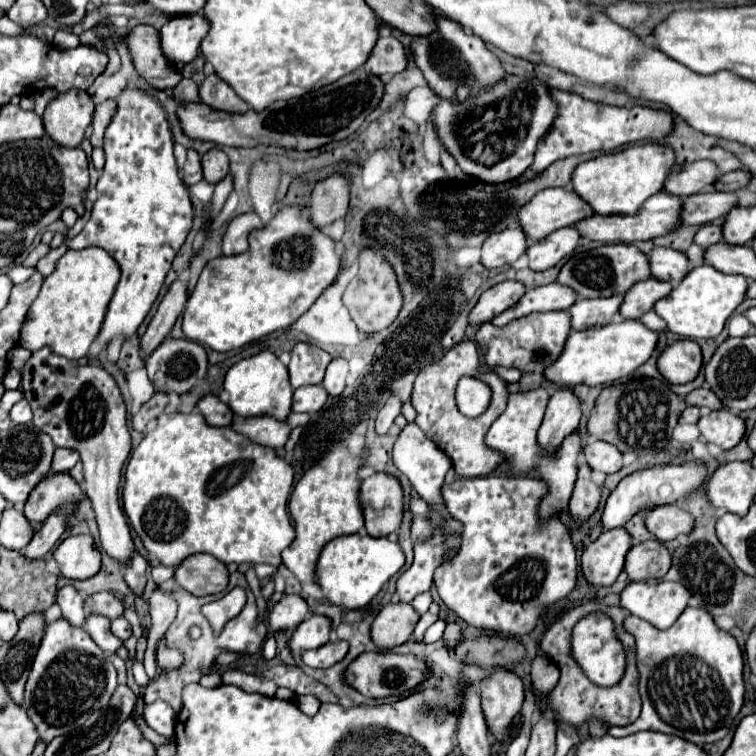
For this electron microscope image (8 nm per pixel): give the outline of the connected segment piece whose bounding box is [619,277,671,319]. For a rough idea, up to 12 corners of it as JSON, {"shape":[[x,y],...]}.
{"shape":[[635,283],[619,307],[623,319],[639,319],[671,283]]}

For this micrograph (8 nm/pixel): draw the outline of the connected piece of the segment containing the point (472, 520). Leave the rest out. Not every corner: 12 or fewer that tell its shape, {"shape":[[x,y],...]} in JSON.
{"shape":[[547,483],[443,485],[463,521],[437,567],[465,623],[529,635],[577,581]]}

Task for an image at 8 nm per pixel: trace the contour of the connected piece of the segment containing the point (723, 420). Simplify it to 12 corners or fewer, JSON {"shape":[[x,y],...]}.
{"shape":[[727,409],[701,415],[705,441],[733,449],[745,435],[741,417]]}

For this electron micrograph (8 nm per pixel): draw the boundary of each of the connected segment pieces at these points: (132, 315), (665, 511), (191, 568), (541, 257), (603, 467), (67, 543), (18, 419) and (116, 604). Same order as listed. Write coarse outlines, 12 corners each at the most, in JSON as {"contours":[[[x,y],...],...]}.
{"contours":[[[131,87],[69,249],[121,279],[99,333],[143,323],[193,219],[161,103]],[[675,503],[645,509],[643,521],[659,541],[693,529]],[[191,555],[175,569],[175,583],[193,595],[221,593],[227,565]],[[573,227],[527,247],[529,269],[545,271],[579,243]],[[605,441],[585,445],[593,471],[609,475],[623,467],[619,449]],[[91,535],[61,541],[53,557],[67,579],[89,579],[101,569]],[[25,397],[13,405],[13,423],[29,423],[31,407]],[[113,591],[91,595],[91,613],[107,619],[123,615],[123,603]]]}

